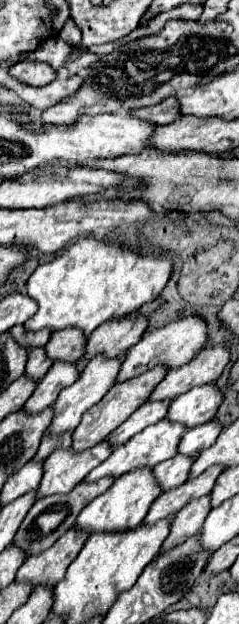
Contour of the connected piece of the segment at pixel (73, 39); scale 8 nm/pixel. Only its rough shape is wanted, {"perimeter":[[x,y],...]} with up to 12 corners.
{"perimeter":[[66,20],[60,38],[70,46],[80,44],[80,30],[72,20]]}

